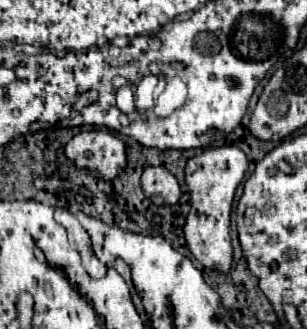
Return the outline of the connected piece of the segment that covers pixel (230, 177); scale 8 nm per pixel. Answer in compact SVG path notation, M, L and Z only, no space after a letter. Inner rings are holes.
M212 147L188 159L185 167L185 181L191 196L191 209L184 227L186 245L192 255L208 269L228 273L232 263L230 243L230 211L234 191L244 179L248 159L238 147Z

